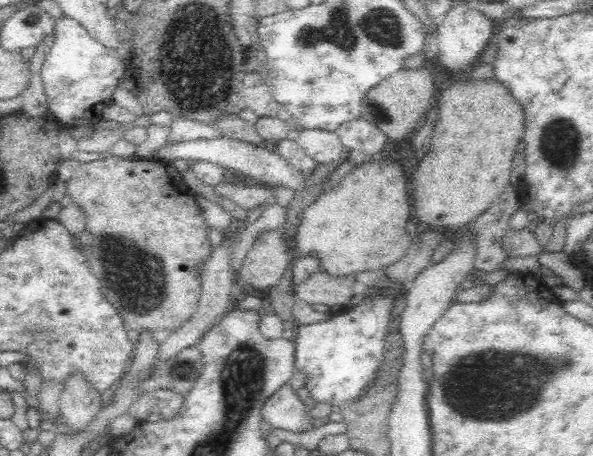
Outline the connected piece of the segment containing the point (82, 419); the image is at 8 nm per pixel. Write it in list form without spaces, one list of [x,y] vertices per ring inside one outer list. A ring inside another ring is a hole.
[[[73,373],[71,379],[67,379],[59,397],[59,416],[64,419],[66,433],[86,429],[102,406],[100,394],[84,381],[80,373]]]

